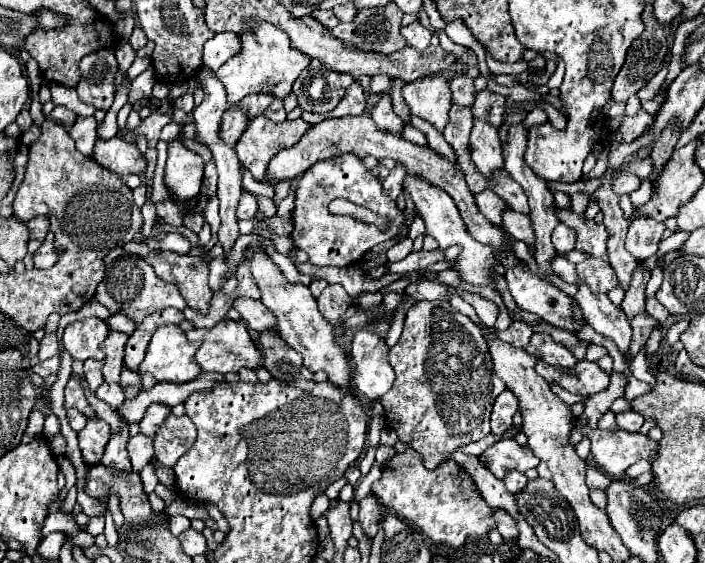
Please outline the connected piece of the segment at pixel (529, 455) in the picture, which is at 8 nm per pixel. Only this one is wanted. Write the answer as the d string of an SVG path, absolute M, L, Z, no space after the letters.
M500 439L492 447L488 447L482 455L480 461L490 469L490 473L498 479L504 479L506 471L518 469L518 471L528 471L530 467L538 465L538 459L528 447L520 447L514 439Z

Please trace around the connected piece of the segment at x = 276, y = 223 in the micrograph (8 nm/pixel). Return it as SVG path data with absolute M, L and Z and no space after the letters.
M275 215L271 218L266 218L264 223L269 226L271 231L275 232L279 236L289 235L293 230L292 220L290 223L289 220L282 220L282 218L278 215Z

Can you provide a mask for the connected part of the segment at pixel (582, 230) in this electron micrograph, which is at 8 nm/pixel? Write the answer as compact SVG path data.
M554 205L554 211L556 211L556 215L558 215L558 219L562 223L566 223L572 229L576 229L576 233L578 233L576 249L578 251L584 251L590 257L608 259L608 253L606 253L608 231L606 231L606 227L602 223L596 223L594 219L586 219L584 215L578 215L574 211L560 209L556 205Z

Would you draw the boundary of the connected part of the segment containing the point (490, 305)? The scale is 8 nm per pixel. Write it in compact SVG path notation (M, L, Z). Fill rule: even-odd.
M458 290L458 294L463 300L472 305L482 324L493 328L496 322L496 304L490 300L484 299L479 294L472 294L466 291Z

